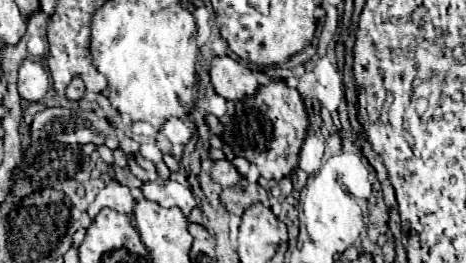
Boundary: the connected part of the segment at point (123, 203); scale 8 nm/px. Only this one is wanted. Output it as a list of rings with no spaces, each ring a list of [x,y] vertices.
[[[109,182],[95,198],[95,202],[89,206],[87,214],[91,220],[101,212],[101,208],[117,208],[121,214],[131,214],[133,212],[133,196],[127,186],[119,182]]]

